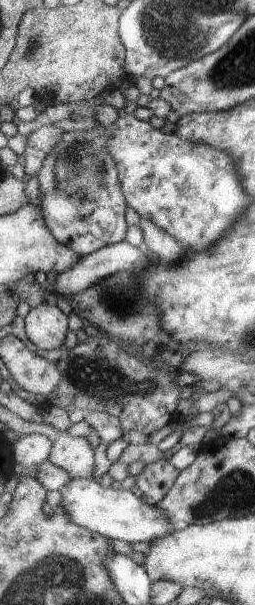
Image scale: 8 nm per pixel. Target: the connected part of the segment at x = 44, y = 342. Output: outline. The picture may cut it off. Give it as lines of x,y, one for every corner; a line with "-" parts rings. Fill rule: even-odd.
45,302
30,311
25,329
28,338
41,350
61,349
69,336
69,315
56,304

